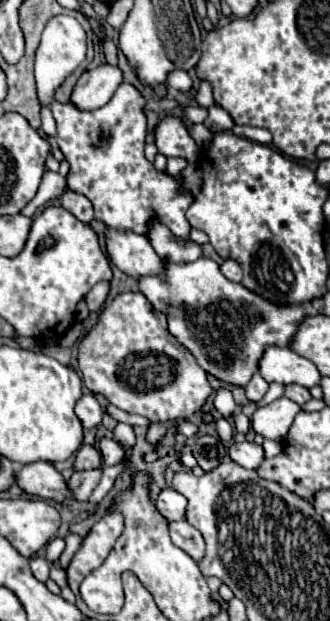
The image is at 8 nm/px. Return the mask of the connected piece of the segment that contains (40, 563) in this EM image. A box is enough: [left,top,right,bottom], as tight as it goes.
[31,558,49,582]

